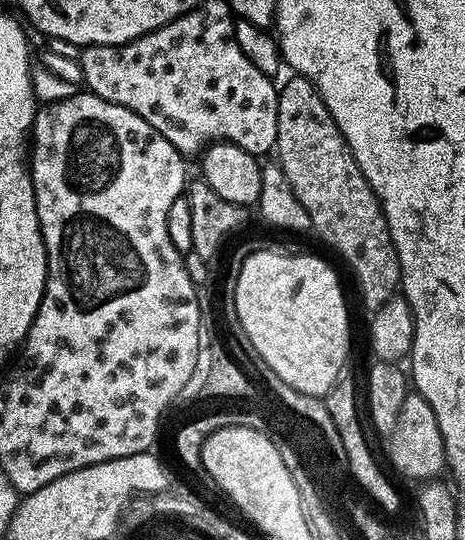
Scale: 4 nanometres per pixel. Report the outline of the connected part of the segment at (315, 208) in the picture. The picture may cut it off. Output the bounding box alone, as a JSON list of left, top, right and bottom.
[273,74,400,310]

